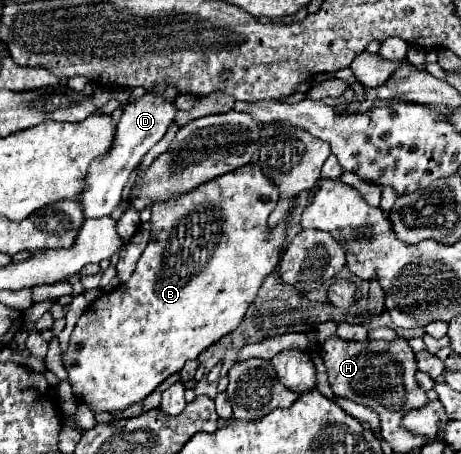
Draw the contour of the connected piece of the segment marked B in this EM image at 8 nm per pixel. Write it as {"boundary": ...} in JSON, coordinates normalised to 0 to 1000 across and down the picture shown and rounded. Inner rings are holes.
{"boundary":[[[529,363],[503,381],[490,381],[482,390],[469,390],[451,403],[438,403],[434,412],[382,434],[382,438],[369,438],[369,443],[356,443],[356,447],[338,447],[330,456],[330,482],[325,482],[325,496],[330,496],[330,526],[321,535],[321,544],[312,548],[308,566],[299,570],[299,584],[295,584],[295,597],[286,601],[286,610],[256,628],[247,641],[230,641],[221,645],[204,667],[191,672],[191,681],[182,685],[182,694],[169,703],[161,729],[156,729],[156,751],[152,751],[152,769],[139,786],[139,808],[152,826],[152,848],[156,848],[156,861],[165,870],[169,883],[187,888],[200,905],[252,905],[252,901],[273,901],[291,888],[304,888],[312,874],[321,874],[356,835],[364,835],[369,826],[377,822],[390,822],[399,800],[408,791],[430,791],[430,782],[451,769],[460,756],[469,756],[473,747],[482,747],[486,738],[503,733],[529,703],[542,667],[555,659],[555,645],[564,637],[564,628],[573,623],[573,615],[594,597],[594,588],[603,584],[607,575],[607,557],[616,553],[616,540],[620,540],[620,500],[625,500],[625,487],[629,487],[629,474],[633,474],[633,460],[625,469],[625,478],[616,487],[607,487],[607,496],[599,496],[590,509],[581,500],[581,474],[594,465],[599,456],[599,443],[603,443],[603,416],[599,407],[590,407],[590,399],[581,399],[581,390],[568,385],[568,372],[564,363]]]}

